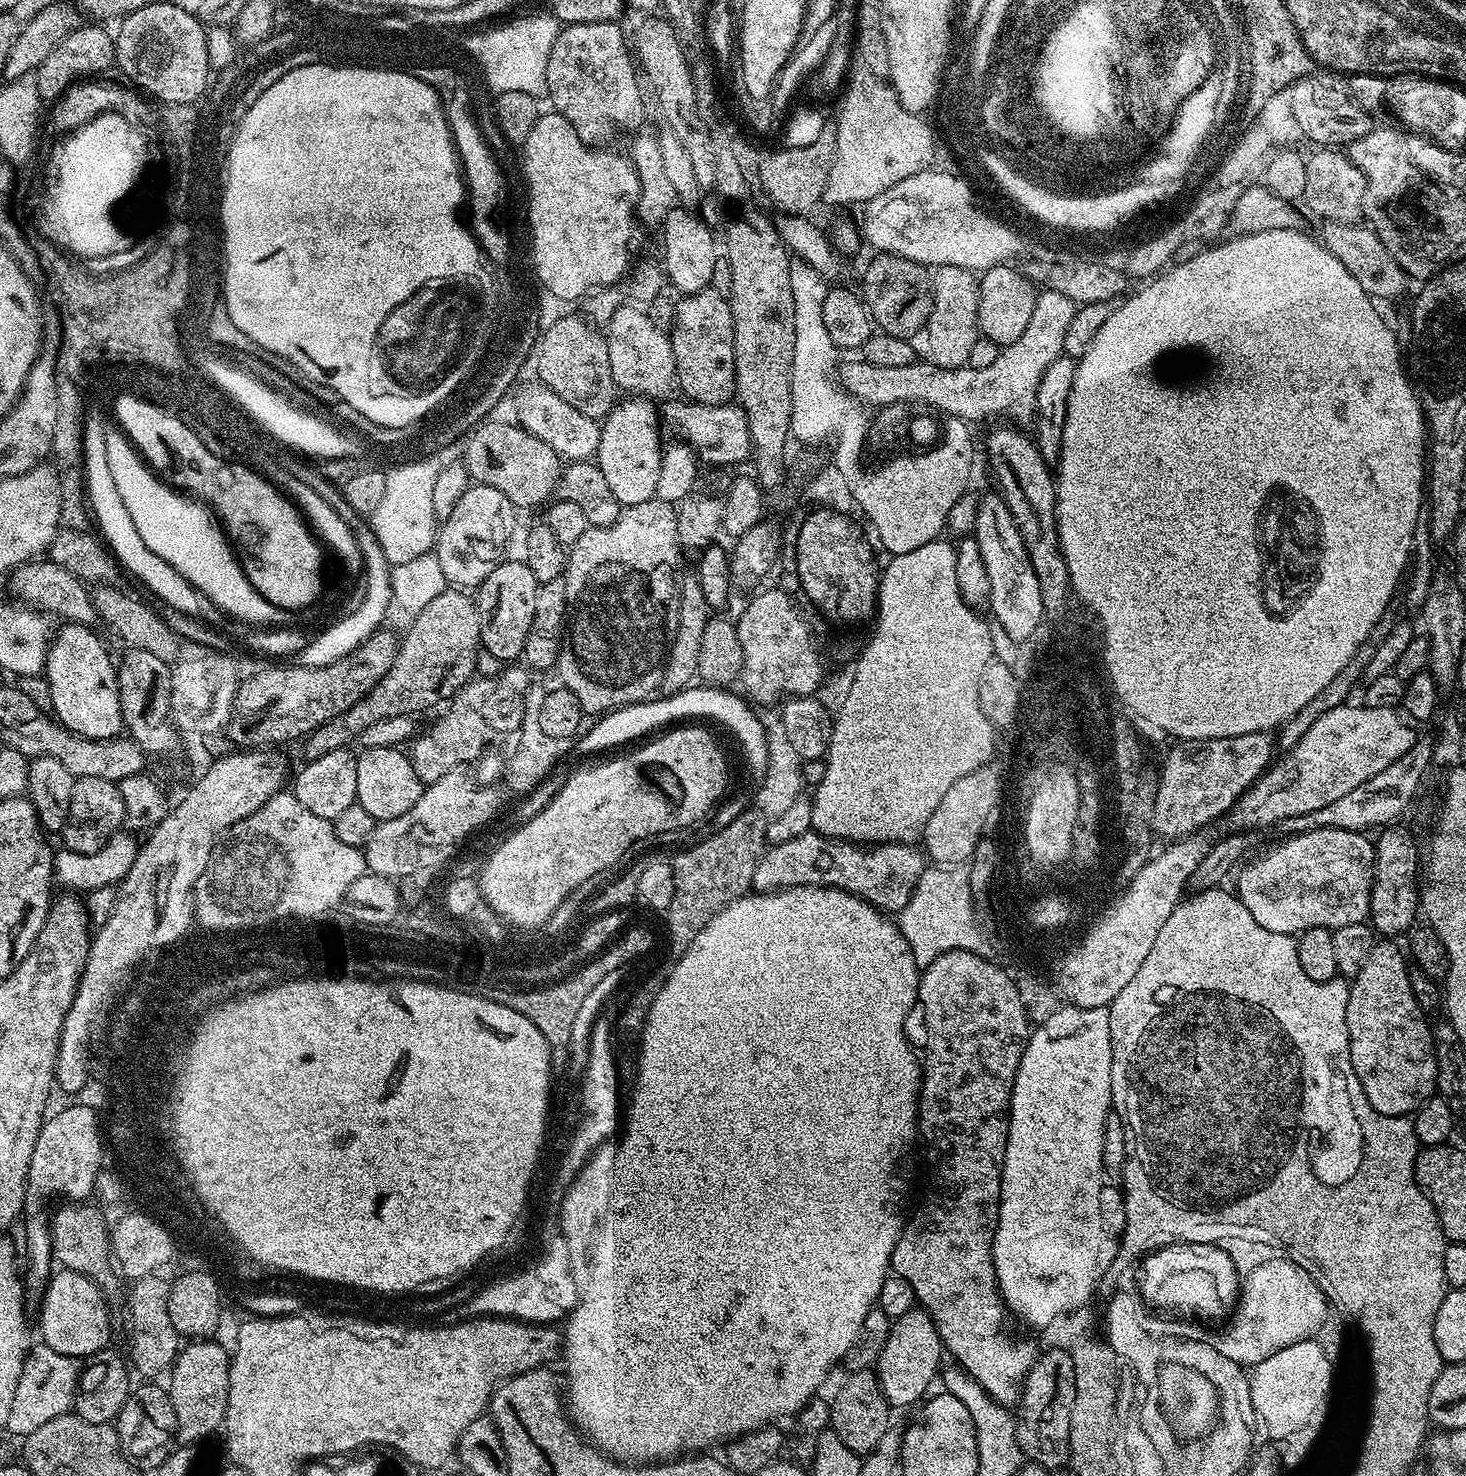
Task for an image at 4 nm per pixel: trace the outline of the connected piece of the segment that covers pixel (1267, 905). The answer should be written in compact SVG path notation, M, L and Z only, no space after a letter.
M1318 828L1310 830L1291 838L1281 839L1281 844L1276 844L1261 860L1256 860L1253 864L1248 864L1240 872L1240 877L1236 880L1235 895L1240 897L1242 906L1246 906L1246 910L1250 910L1250 914L1254 914L1254 922L1258 922L1258 926L1266 926L1266 930L1274 930L1274 934L1286 934L1295 937L1297 934L1310 930L1311 928L1330 928L1337 929L1342 926L1350 926L1351 924L1362 924L1369 919L1370 913L1370 894L1372 893L1372 873L1376 863L1376 850L1371 839L1363 832L1351 832L1346 829L1338 828Z

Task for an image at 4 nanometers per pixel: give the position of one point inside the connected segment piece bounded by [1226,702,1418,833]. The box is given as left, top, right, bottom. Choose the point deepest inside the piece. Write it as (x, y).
(1346, 746)

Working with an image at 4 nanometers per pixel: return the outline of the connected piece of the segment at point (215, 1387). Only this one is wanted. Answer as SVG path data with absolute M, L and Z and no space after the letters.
M196 1338L185 1343L176 1355L170 1375L167 1377L166 1391L174 1406L176 1438L181 1445L195 1445L196 1440L204 1440L212 1431L221 1427L230 1386L230 1352L226 1347L215 1344L212 1338Z

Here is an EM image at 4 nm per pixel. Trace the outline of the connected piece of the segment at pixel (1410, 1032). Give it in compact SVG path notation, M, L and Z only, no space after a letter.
M1388 938L1373 943L1370 958L1366 958L1362 970L1358 970L1358 974L1351 977L1346 1002L1346 1030L1354 1074L1358 1074L1358 1082L1370 1106L1387 1116L1408 1116L1421 1108L1436 1092L1438 1062L1434 1058L1429 1017L1415 1001L1407 973L1410 964L1401 945L1399 948L1396 944L1399 943Z

